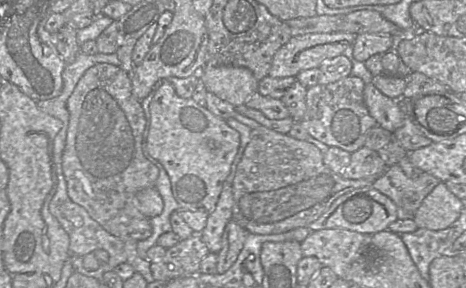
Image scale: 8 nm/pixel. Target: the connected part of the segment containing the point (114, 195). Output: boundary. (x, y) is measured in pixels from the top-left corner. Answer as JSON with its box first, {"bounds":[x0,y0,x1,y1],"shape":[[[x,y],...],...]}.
{"bounds":[62,63,158,241],"shape":[[[109,63],[85,71],[67,100],[69,124],[62,168],[68,195],[106,231],[121,240],[141,241],[152,234],[150,219],[133,204],[136,194],[154,187],[158,168],[144,155],[145,114],[132,91],[130,74]]]}

